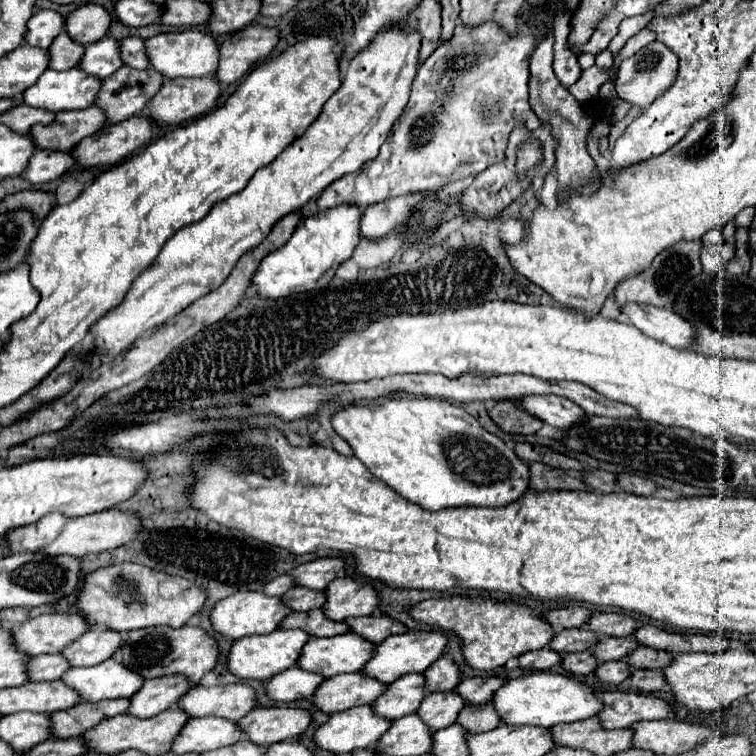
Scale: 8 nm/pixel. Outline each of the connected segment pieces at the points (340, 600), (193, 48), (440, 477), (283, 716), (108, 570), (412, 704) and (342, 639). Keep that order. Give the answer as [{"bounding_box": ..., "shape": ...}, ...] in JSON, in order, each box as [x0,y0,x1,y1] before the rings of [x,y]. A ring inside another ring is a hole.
[{"bounding_box":[323,577,379,621],"shape":[[[337,577],[329,587],[325,587],[325,595],[327,601],[323,605],[323,613],[333,621],[371,615],[379,603],[377,591],[363,579]]]},{"bounding_box":[145,29,217,79],"shape":[[[195,29],[161,33],[151,39],[145,39],[145,55],[149,55],[149,65],[159,71],[165,79],[177,77],[207,77],[217,69],[217,41],[209,33]]]},{"bounding_box":[331,397,529,511],"shape":[[[393,397],[381,405],[345,405],[331,417],[333,429],[351,445],[355,457],[369,469],[377,479],[393,487],[401,497],[421,505],[429,511],[461,505],[483,505],[499,507],[515,501],[527,491],[529,469],[503,439],[485,431],[477,419],[465,409],[451,405],[443,399],[433,397]]]},{"bounding_box":[237,707,311,747],"shape":[[[255,707],[237,723],[237,727],[249,741],[259,747],[267,747],[277,741],[295,739],[307,729],[309,719],[311,717],[305,709]]]},{"bounding_box":[75,563,205,633],"shape":[[[115,563],[109,567],[101,567],[83,579],[75,607],[81,615],[85,615],[85,619],[89,619],[89,625],[103,625],[121,633],[155,625],[167,625],[173,629],[183,627],[203,607],[203,603],[205,603],[205,593],[187,579],[173,577],[167,573],[155,573],[153,569],[137,563]]]},{"bounding_box":[373,673,425,719],"shape":[[[409,673],[391,685],[373,701],[373,711],[385,715],[385,719],[399,719],[417,711],[421,699],[425,697],[425,679],[419,673]]]},{"bounding_box":[297,633,373,679],"shape":[[[343,633],[329,639],[311,637],[297,659],[297,667],[325,679],[339,673],[355,673],[371,659],[373,647],[373,643],[355,633]]]}]

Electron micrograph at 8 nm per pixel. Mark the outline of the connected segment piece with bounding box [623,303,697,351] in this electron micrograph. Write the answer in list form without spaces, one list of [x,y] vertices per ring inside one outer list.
[[[629,303],[623,307],[623,313],[629,317],[631,325],[635,325],[651,339],[683,351],[693,351],[693,335],[697,335],[697,331],[693,331],[693,325],[685,323],[685,319],[681,319],[681,315],[675,311]]]

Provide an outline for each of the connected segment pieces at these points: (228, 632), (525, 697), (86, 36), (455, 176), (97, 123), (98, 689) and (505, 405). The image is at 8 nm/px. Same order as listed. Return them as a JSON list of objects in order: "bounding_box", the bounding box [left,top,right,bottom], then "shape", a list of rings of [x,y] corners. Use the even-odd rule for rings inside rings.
[{"bounding_box":[209,591,291,639],"shape":[[[243,591],[243,593],[231,595],[229,599],[221,599],[221,603],[217,603],[209,613],[209,621],[219,635],[227,639],[241,639],[247,635],[261,635],[261,633],[275,631],[281,619],[289,613],[291,609],[287,609],[279,597],[269,597],[261,591]]]},{"bounding_box":[491,671,601,729],"shape":[[[537,671],[537,673],[521,675],[517,679],[509,679],[493,695],[491,701],[505,725],[533,725],[533,727],[545,727],[545,729],[551,729],[559,723],[589,719],[601,709],[601,703],[595,699],[593,689],[565,675],[547,673],[547,671]]]},{"bounding_box":[65,3,111,45],"shape":[[[87,3],[87,5],[77,7],[65,19],[65,31],[75,43],[87,45],[105,37],[109,23],[111,23],[111,17],[101,5]]]},{"bounding_box":[317,5,549,211],"shape":[[[529,5],[521,9],[521,15],[517,17],[517,31],[513,35],[505,35],[505,31],[501,31],[501,27],[497,27],[495,23],[465,27],[461,21],[457,21],[453,39],[445,39],[445,43],[439,43],[433,55],[429,55],[429,59],[419,65],[409,103],[405,105],[403,115],[391,127],[379,155],[373,161],[365,163],[359,171],[333,181],[319,195],[317,207],[321,211],[341,203],[367,207],[413,191],[439,191],[449,183],[463,181],[475,173],[485,171],[491,165],[505,161],[503,151],[515,121],[513,117],[525,117],[525,127],[529,131],[535,131],[539,127],[539,117],[529,107],[529,55],[533,55],[533,47],[543,39],[543,35],[549,33],[549,27],[539,19],[525,19],[525,15],[529,13]]]},{"bounding_box":[29,107,105,151],"shape":[[[87,107],[81,111],[59,111],[55,121],[49,125],[35,125],[29,131],[37,149],[69,151],[83,137],[93,135],[105,125],[105,115],[97,107]]]},{"bounding_box":[61,659,143,703],"shape":[[[107,659],[95,667],[73,667],[65,671],[61,681],[73,687],[81,699],[89,699],[89,703],[131,697],[143,685],[139,673],[129,671],[115,659]]]},{"bounding_box":[489,401,543,435],"shape":[[[501,401],[495,403],[489,411],[491,419],[505,431],[505,433],[521,433],[521,435],[531,435],[537,433],[543,423],[535,415],[529,415],[519,403],[515,401]]]}]

